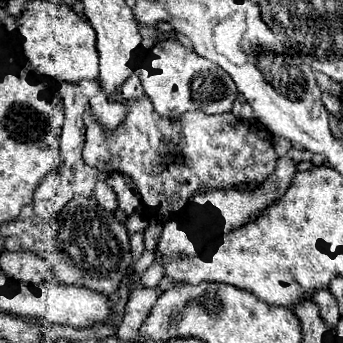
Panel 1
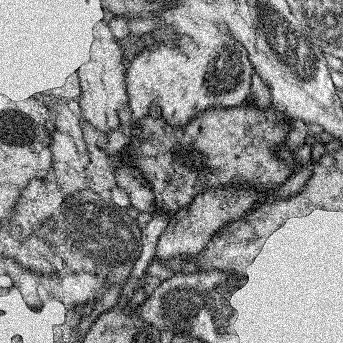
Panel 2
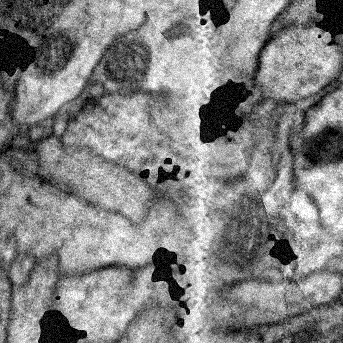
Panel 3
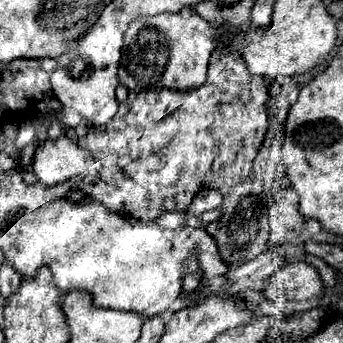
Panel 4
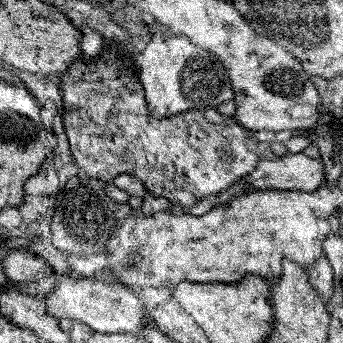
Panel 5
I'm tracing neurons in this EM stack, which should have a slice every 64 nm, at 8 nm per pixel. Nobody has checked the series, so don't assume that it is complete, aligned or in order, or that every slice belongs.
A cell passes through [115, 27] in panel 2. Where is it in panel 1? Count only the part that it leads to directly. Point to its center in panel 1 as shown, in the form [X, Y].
[227, 32]

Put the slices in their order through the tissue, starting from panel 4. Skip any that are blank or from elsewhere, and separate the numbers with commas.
4, 5, 3, 1, 2

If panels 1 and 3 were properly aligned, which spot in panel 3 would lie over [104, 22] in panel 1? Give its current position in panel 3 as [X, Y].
[249, 40]

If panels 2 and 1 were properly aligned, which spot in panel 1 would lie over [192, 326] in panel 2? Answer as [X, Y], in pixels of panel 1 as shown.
[185, 334]

